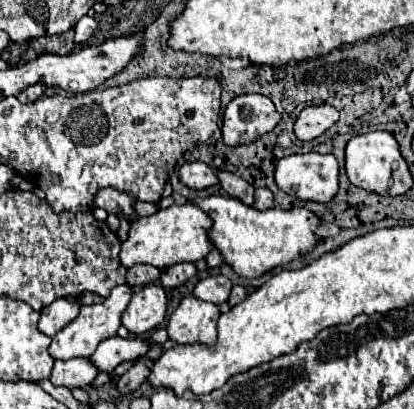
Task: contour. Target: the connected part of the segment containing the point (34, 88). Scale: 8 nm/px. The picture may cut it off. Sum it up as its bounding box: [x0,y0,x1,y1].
[17,83,47,104]

